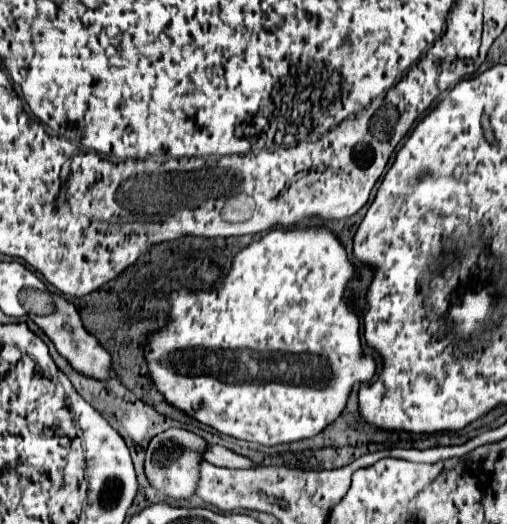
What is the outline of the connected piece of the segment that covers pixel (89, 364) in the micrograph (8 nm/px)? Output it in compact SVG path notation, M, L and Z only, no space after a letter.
M56 296L56 312L46 314L46 316L34 316L32 318L34 324L54 342L56 350L82 374L96 378L96 380L106 380L108 378L108 370L110 370L110 354L98 344L98 340L88 334L82 326L82 320L78 316L76 306L64 298L64 296Z

